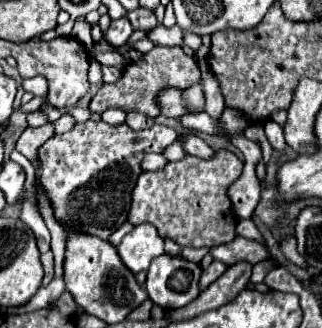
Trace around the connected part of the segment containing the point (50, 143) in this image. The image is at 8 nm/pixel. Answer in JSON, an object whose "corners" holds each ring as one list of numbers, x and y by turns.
{"corners":[[104,121,78,123,68,133,52,135,40,147,42,169,36,171,36,177,48,191,54,215,62,225,108,239,128,219,130,193,136,185,136,181,124,181,124,169,134,163,134,155,162,153,176,137,178,133,164,125,132,131,128,125,112,127]]}

